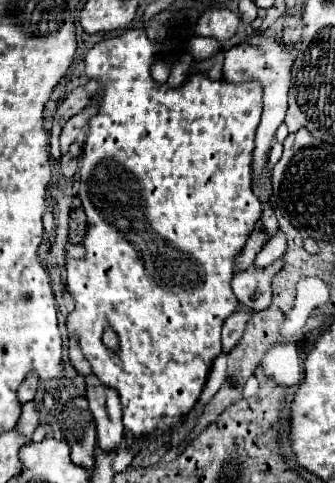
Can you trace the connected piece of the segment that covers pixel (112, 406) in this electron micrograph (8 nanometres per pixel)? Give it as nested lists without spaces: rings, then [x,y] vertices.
[[[93,374],[87,376],[85,382],[89,408],[97,424],[97,444],[101,450],[115,450],[117,446],[121,446],[123,440],[119,396],[115,390],[101,386]]]

